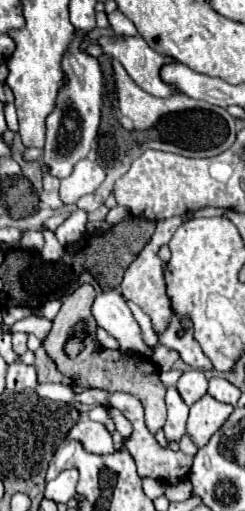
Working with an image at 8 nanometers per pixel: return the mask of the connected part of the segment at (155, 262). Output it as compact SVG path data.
M174 216L174 218L166 218L166 220L158 220L156 222L156 230L150 238L150 242L144 246L144 250L136 256L136 260L128 266L128 270L124 272L124 280L120 284L120 292L126 300L138 304L150 318L154 324L154 330L160 330L160 326L164 326L164 322L168 322L168 318L172 316L172 304L170 298L166 294L166 282L164 282L164 262L158 258L158 250L160 246L168 244L172 234L176 232L176 228L186 220L186 216Z

